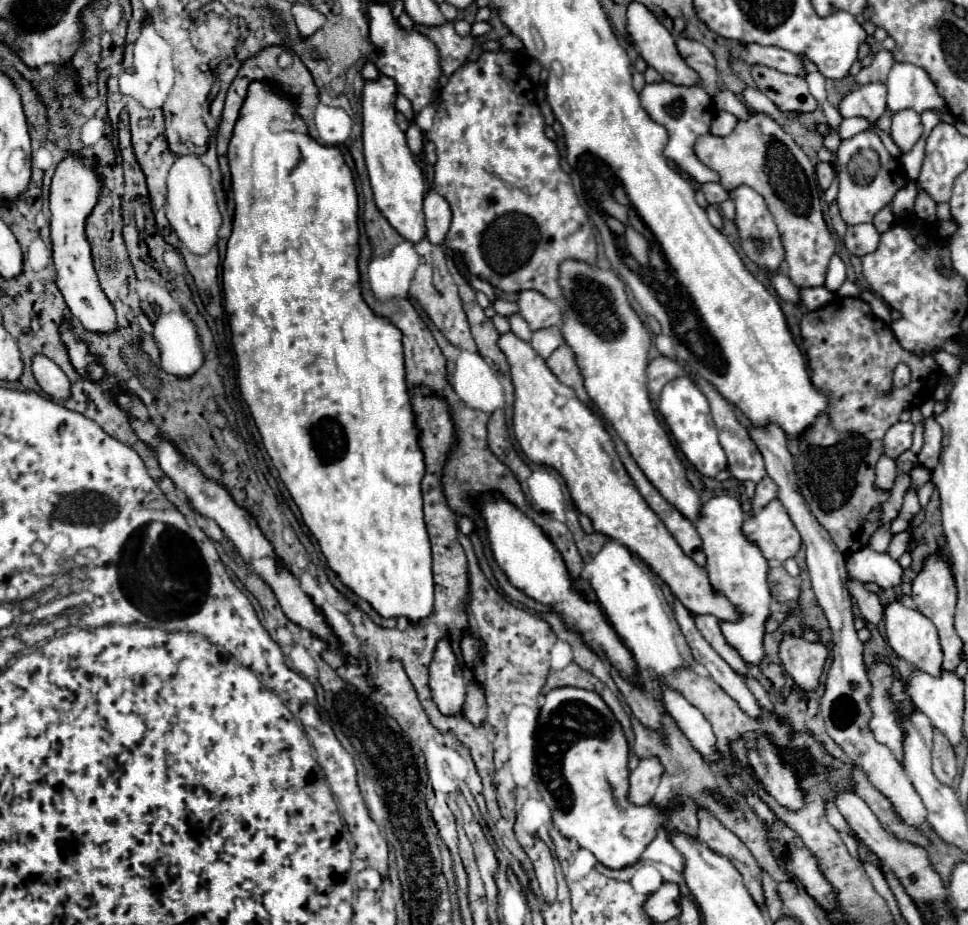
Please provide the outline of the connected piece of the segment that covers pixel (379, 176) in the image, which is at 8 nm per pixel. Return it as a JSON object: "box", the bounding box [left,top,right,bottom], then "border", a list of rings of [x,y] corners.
{"box":[362,75,426,243],"border":[[[386,75],[376,81],[366,81],[362,91],[362,142],[366,167],[370,175],[370,185],[374,191],[374,201],[388,223],[410,243],[418,243],[426,235],[424,225],[424,177],[420,167],[414,163],[412,153],[406,145],[404,131],[396,125],[396,83]]]}

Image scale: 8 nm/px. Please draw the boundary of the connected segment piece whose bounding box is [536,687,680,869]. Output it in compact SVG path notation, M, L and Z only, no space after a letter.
M560 687L556 691L550 691L548 695L544 695L544 705L542 705L542 711L540 711L538 721L540 721L540 727L538 727L538 733L536 733L536 781L538 781L538 789L540 789L542 799L548 803L548 807L552 811L554 825L560 829L560 833L564 837L574 839L584 849L590 849L594 853L594 857L604 867L608 867L608 869L624 869L624 867L634 865L640 859L640 855L644 853L644 849L652 843L652 839L656 837L658 829L668 821L668 817L672 815L672 811L680 807L680 801L678 799L672 799L670 805L668 807L662 807L662 809L658 805L654 805L654 803L648 803L648 805L638 807L638 805L634 805L634 803L628 801L628 785L630 785L628 783L628 775L630 775L630 771L628 771L628 741L624 737L624 731L622 731L618 719L612 715L612 711L604 703L604 699L600 695L596 695L596 691L584 691L584 689L578 689L578 687Z

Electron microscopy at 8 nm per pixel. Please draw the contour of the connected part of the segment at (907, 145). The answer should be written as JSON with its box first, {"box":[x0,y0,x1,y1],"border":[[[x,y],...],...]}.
{"box":[890,109,922,153],"border":[[[904,109],[904,111],[894,113],[890,135],[896,141],[896,145],[902,149],[902,153],[910,151],[914,147],[914,143],[922,135],[920,115],[916,111],[912,111],[912,109]]]}

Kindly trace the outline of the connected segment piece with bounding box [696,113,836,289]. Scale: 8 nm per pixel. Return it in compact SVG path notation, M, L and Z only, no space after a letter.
M754 113L748 121L738 121L736 129L726 137L700 137L696 143L696 155L704 165L720 175L720 185L726 191L732 191L738 185L748 185L766 199L766 205L778 225L782 245L788 251L788 277L798 289L820 287L826 281L828 261L836 251L836 245L822 217L820 187L816 183L814 169L804 169L792 147L798 145L770 115Z

